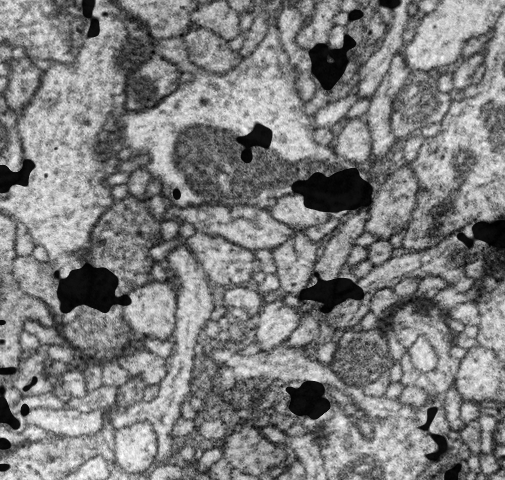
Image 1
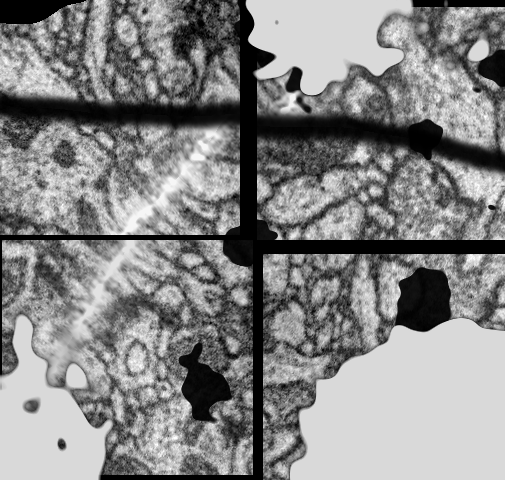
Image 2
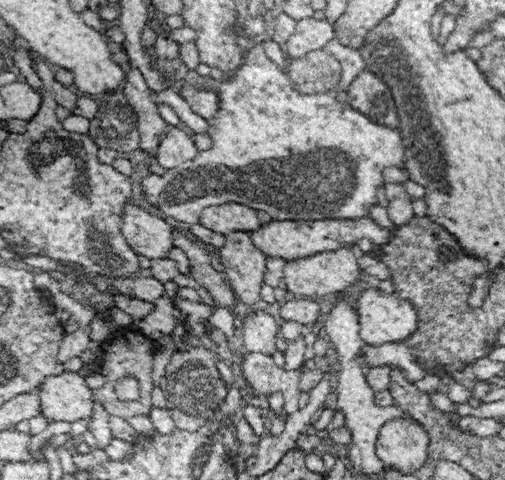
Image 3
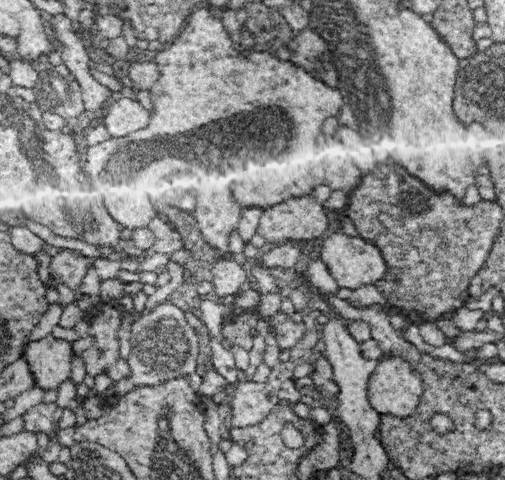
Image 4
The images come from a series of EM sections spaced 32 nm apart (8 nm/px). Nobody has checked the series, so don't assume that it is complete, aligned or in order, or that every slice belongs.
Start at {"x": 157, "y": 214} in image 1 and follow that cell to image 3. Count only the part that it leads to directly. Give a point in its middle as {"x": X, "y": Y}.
{"x": 380, "y": 215}

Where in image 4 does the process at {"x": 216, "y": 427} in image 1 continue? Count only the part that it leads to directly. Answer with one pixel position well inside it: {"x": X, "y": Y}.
{"x": 288, "y": 393}

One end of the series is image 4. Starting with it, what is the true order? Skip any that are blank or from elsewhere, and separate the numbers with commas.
4, 3, 2, 1

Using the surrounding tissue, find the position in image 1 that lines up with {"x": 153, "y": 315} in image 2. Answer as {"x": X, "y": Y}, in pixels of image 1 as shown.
{"x": 401, "y": 316}

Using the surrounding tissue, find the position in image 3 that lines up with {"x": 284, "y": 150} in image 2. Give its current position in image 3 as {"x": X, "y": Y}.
{"x": 275, "y": 195}

